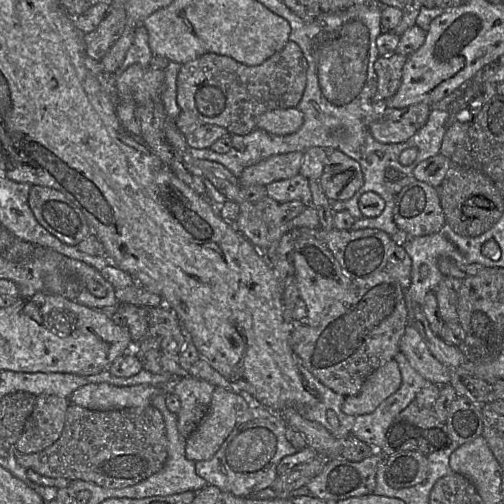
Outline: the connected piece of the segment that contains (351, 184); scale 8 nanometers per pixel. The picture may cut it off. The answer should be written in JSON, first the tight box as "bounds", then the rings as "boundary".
{"bounds":[318,150,364,201],"boundary":[[[328,150],[318,182],[329,200],[347,201],[363,186],[364,175],[357,161],[339,150]]]}

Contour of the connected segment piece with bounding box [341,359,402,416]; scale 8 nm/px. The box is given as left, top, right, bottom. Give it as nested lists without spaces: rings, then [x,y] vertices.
[[[392,359],[367,377],[358,394],[345,397],[342,412],[352,416],[371,414],[400,388],[401,383],[398,363]]]

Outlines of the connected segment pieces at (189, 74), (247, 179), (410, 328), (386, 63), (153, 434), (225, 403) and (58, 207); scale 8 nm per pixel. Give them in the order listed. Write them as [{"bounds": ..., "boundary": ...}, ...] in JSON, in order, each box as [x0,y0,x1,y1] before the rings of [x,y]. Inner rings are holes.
[{"bounds":[176,40,308,135],"boundary":[[[289,40],[278,52],[263,63],[249,66],[229,56],[205,53],[181,64],[176,79],[176,102],[180,110],[192,112],[201,124],[225,128],[230,135],[246,135],[257,128],[258,117],[271,110],[296,107],[307,82],[308,62],[299,45]]]},{"bounds":[239,152,304,186],"boundary":[[[304,152],[274,155],[245,168],[239,176],[239,186],[267,186],[299,174]]]},{"bounds":[399,323,450,385],"boundary":[[[410,323],[406,326],[399,347],[412,368],[423,378],[436,385],[450,384],[449,370],[432,355],[419,331]]]},{"bounds":[374,52,408,109],"boundary":[[[394,52],[386,56],[380,56],[375,61],[374,69],[378,78],[378,87],[377,92],[374,95],[374,102],[377,104],[381,103],[382,109],[384,108],[385,101],[393,96],[399,89],[402,82],[403,68],[407,60],[408,56]]]},{"bounds":[16,405,168,489],"boundary":[[[152,405],[96,411],[68,406],[63,431],[56,442],[38,453],[16,451],[17,463],[51,478],[84,480],[108,489],[135,485],[159,472],[168,456],[163,415]]]},{"bounds":[185,386,251,462],"boundary":[[[216,386],[206,415],[197,428],[186,439],[185,455],[194,462],[210,460],[233,430],[236,421],[251,406],[251,400],[244,394]]]},{"bounds":[28,185,90,246],"boundary":[[[33,185],[28,205],[38,223],[67,245],[77,246],[90,235],[89,224],[81,210],[54,188]]]}]

